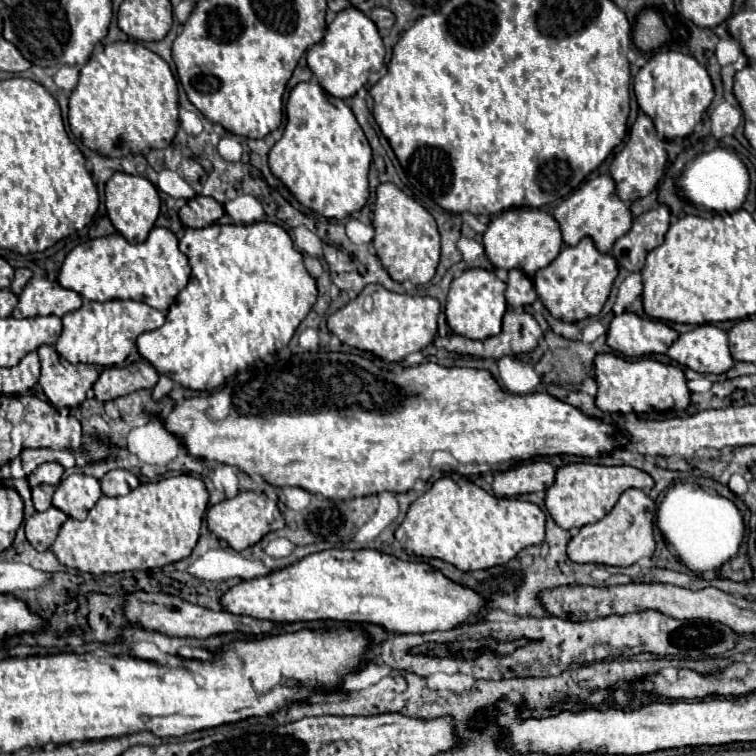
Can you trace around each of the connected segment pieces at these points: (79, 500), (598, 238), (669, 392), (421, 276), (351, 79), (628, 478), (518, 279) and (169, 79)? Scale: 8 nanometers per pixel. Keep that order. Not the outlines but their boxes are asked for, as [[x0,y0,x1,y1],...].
[[53,474,101,520],[553,174,633,252],[595,354,691,414],[371,182,439,284],[307,10,385,98],[545,464,655,530],[505,270,537,308],[68,42,179,158]]

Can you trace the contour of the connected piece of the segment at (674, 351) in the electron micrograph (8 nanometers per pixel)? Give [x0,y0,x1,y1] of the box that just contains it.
[667,324,735,374]

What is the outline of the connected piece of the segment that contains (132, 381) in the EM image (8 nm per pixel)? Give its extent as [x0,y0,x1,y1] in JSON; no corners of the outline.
[93,360,157,402]

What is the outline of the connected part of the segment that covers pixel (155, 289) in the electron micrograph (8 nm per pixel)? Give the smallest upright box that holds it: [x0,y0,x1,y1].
[59,228,191,314]

